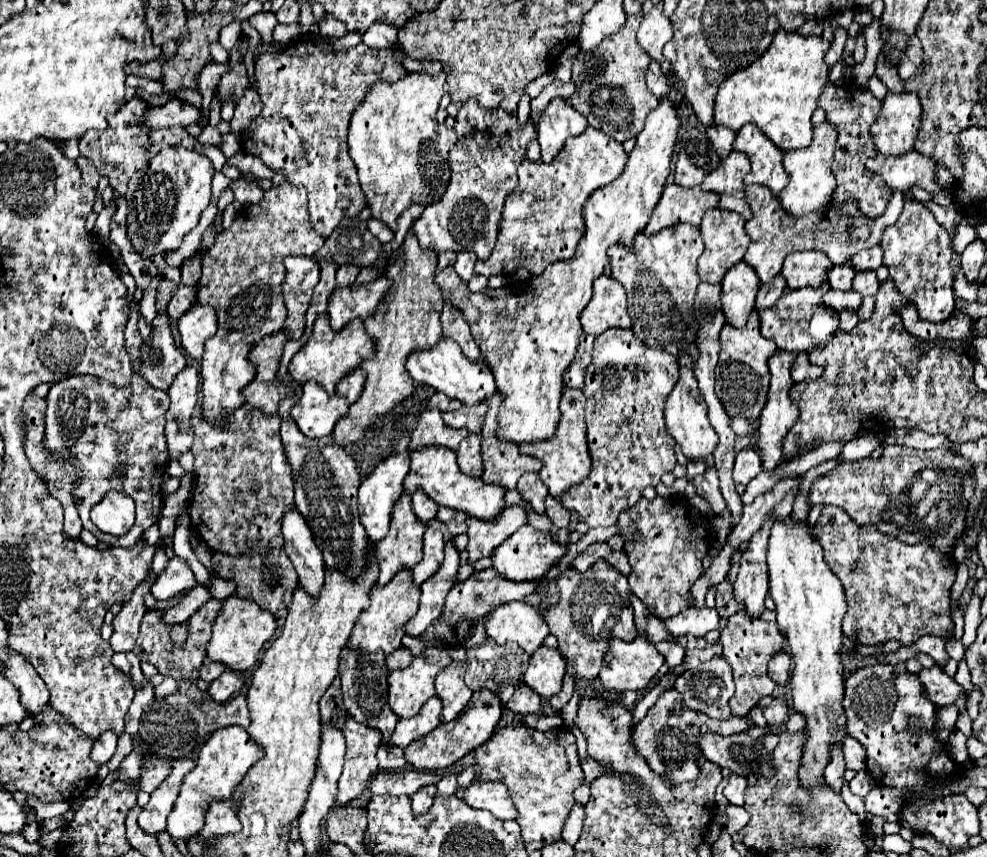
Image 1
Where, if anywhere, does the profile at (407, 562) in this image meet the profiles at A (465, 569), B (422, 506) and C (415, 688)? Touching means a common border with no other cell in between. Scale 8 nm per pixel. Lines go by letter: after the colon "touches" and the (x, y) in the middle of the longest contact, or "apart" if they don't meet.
A: apart
B: touches (413, 510)
C: apart

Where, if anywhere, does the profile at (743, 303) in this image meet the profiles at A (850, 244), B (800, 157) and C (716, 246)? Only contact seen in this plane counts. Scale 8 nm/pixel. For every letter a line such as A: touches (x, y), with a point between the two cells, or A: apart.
A: touches (753, 270)
B: apart
C: touches (729, 268)

